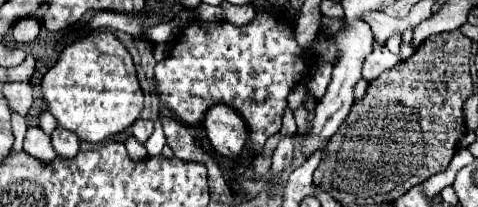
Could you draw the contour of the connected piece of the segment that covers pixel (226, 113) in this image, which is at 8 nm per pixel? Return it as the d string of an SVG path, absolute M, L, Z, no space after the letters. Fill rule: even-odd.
M214 106L204 116L204 128L210 134L212 146L224 156L238 156L248 140L244 120L228 106Z

